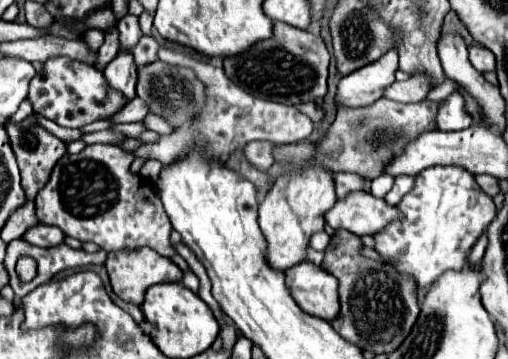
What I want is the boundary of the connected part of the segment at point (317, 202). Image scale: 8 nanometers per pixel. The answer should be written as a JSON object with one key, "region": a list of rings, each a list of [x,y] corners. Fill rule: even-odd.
{"region":[[[310,166],[300,174],[284,174],[282,178],[278,178],[258,210],[258,224],[268,242],[264,254],[268,266],[278,272],[286,272],[288,268],[300,264],[306,258],[312,234],[324,230],[324,212],[330,210],[334,202],[334,182],[332,172],[328,170]]]}

